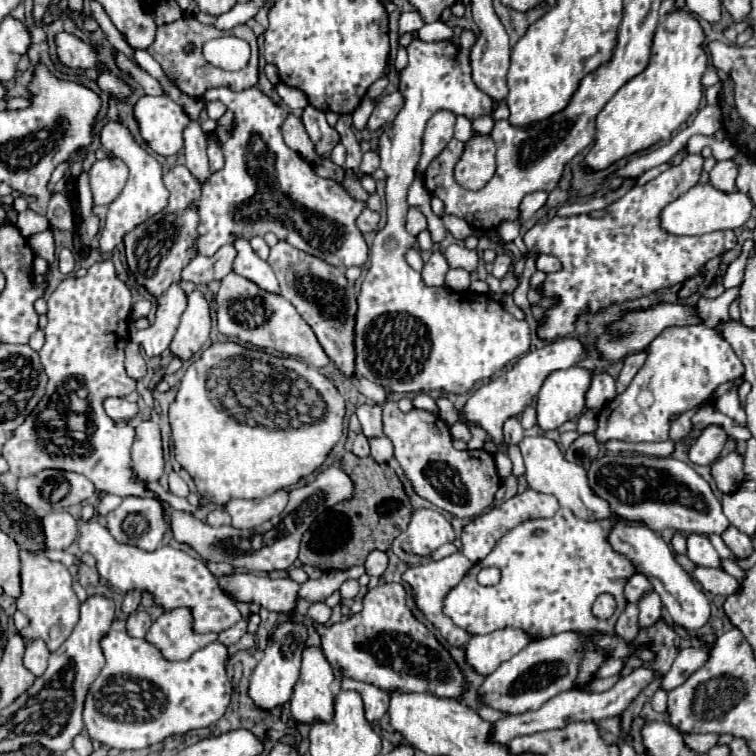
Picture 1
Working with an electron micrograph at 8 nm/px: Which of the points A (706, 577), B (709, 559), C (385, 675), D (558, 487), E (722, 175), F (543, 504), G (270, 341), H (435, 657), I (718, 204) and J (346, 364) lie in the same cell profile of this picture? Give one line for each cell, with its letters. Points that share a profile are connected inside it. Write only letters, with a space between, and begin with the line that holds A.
A
B
C H
D
E
F
G
I
J

